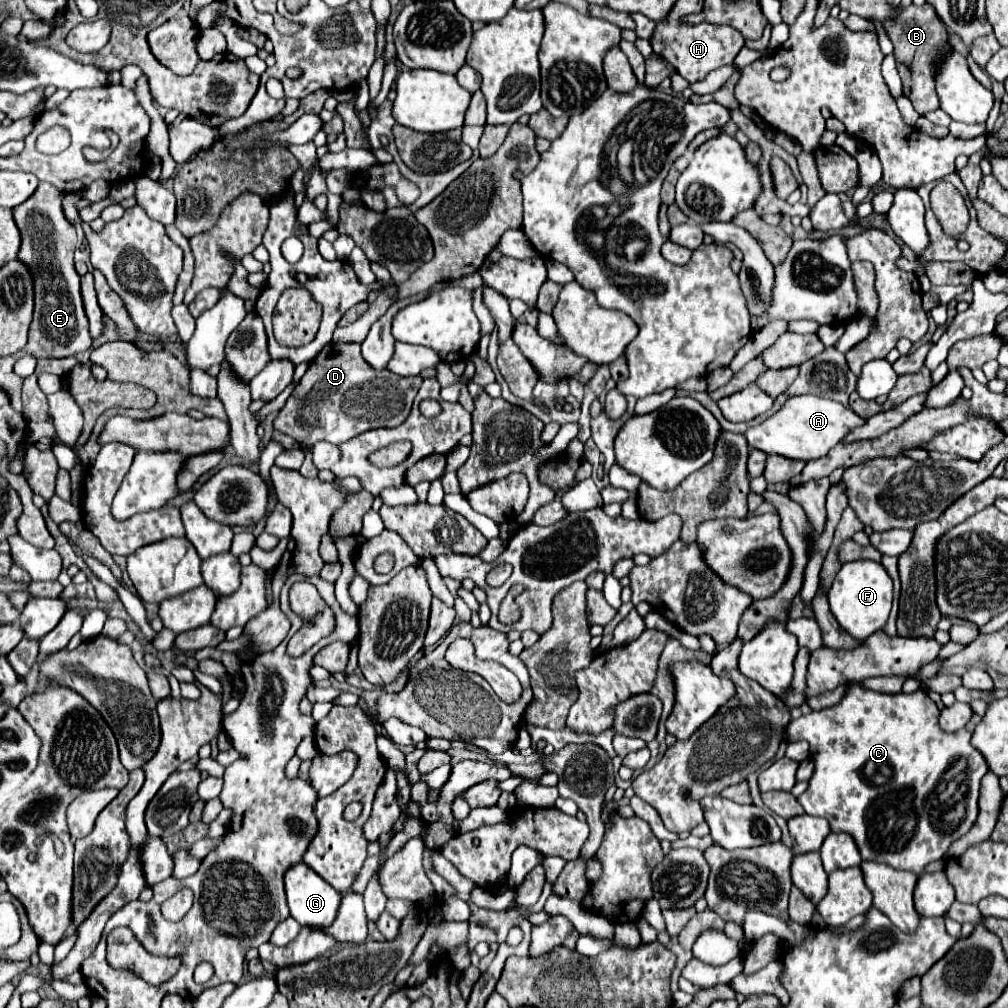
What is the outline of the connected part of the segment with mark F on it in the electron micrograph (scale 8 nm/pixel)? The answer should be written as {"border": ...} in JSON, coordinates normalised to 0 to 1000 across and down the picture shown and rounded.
{"border":[[[867,557],[837,559],[831,570],[827,572],[827,578],[821,584],[819,592],[831,620],[847,634],[857,636],[865,628],[873,626],[881,616],[881,610],[885,604],[885,574],[873,559],[867,559]]]}

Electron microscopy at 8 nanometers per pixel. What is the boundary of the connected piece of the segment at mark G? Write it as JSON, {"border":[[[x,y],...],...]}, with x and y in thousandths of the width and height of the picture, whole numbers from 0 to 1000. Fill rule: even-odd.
{"border":[[[304,856],[290,858],[282,868],[288,908],[300,920],[325,920],[335,906],[337,886]]]}

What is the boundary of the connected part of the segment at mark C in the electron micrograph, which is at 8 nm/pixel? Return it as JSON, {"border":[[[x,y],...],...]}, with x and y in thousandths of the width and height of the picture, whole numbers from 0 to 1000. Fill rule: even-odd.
{"border":[[[841,680],[839,682],[839,688],[837,691],[821,701],[821,703],[815,703],[815,705],[806,705],[794,713],[786,713],[784,719],[782,719],[782,735],[788,737],[788,735],[794,735],[794,733],[800,733],[804,737],[804,747],[806,747],[806,753],[810,757],[810,763],[808,763],[808,769],[804,773],[804,779],[802,783],[792,791],[792,797],[798,801],[798,805],[802,809],[812,809],[812,811],[819,811],[825,824],[831,826],[831,824],[839,824],[847,830],[851,842],[853,842],[853,848],[857,854],[871,854],[871,856],[879,856],[879,858],[885,858],[887,862],[899,862],[899,864],[905,864],[909,868],[915,866],[915,862],[929,854],[929,852],[935,852],[942,840],[944,834],[948,834],[950,830],[958,828],[962,824],[962,820],[966,818],[968,811],[970,811],[970,783],[972,783],[972,773],[978,769],[980,765],[980,759],[974,751],[974,747],[970,743],[966,743],[962,739],[962,727],[960,723],[950,723],[948,727],[938,727],[931,721],[931,701],[929,697],[919,689],[917,684],[911,684],[907,688],[889,688],[889,689],[881,689],[881,688],[871,688],[871,686],[863,686],[863,684],[857,684],[855,680]],[[952,755],[952,775],[946,775],[942,777],[944,785],[931,785],[931,777],[935,775],[935,771],[944,763],[944,759]]]}

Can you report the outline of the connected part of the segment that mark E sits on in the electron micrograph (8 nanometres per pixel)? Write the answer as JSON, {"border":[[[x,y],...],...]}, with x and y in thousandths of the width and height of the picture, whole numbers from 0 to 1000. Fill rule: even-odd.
{"border":[[[40,182],[26,201],[12,207],[22,235],[18,259],[26,261],[36,285],[36,316],[32,316],[28,340],[20,348],[22,354],[32,352],[36,356],[62,356],[83,350],[91,344],[87,314],[79,293],[79,273],[75,271],[71,259],[75,247],[75,227],[62,209],[62,195],[63,193],[56,186],[50,186],[50,182]]]}

